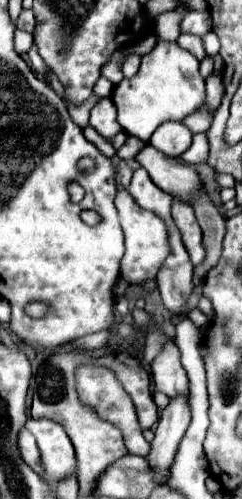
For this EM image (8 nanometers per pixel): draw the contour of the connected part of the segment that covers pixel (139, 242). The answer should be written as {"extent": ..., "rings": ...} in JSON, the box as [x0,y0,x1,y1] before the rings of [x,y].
{"extent":[115,192,169,284],"rings":[[[119,192],[115,196],[115,208],[121,218],[121,228],[125,232],[125,254],[121,258],[121,278],[129,284],[143,284],[155,280],[159,272],[159,264],[165,260],[169,252],[167,228],[159,216],[147,212],[135,204],[135,200],[127,192]]]}

